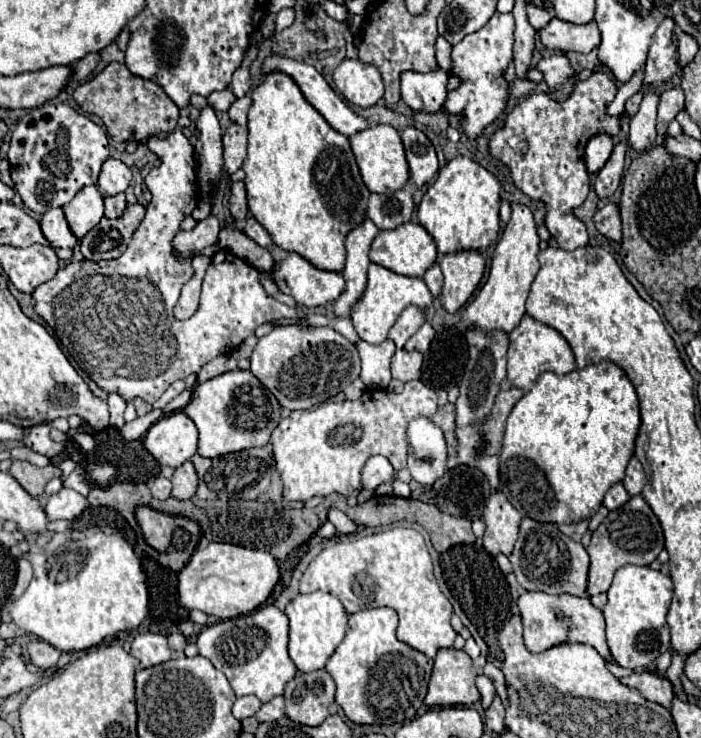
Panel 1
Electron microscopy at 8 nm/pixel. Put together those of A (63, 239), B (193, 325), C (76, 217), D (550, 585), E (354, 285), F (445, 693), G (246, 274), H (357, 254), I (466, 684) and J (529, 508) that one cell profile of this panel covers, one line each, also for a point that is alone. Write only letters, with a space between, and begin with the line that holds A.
A
B G
C
D
E H
F I
J

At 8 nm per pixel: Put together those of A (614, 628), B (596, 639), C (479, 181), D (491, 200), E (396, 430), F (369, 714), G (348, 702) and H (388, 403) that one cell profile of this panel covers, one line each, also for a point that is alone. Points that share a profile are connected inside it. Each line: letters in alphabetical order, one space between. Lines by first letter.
A
B
C D
E H
F G

